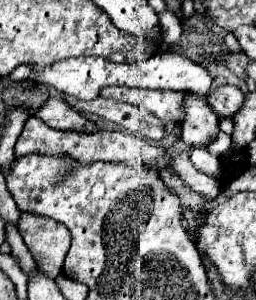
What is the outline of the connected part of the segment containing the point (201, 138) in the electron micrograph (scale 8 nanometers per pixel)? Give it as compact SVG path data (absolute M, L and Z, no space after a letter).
M187 92L187 122L181 126L181 140L187 144L187 148L207 150L217 134L219 118L211 114L207 100L203 96Z

